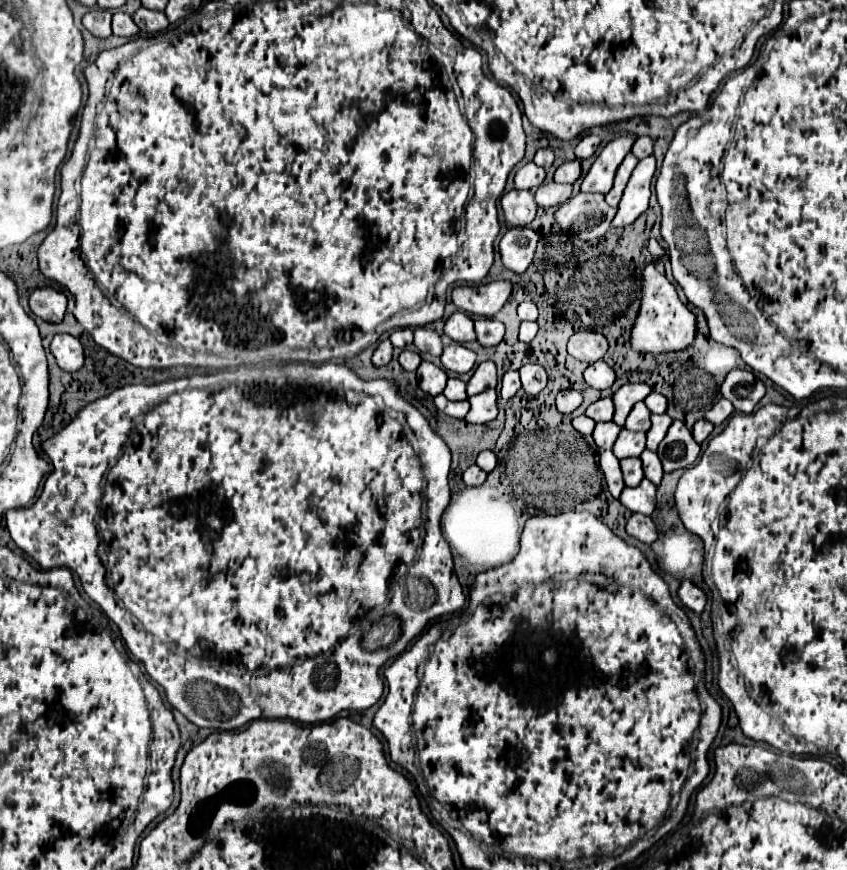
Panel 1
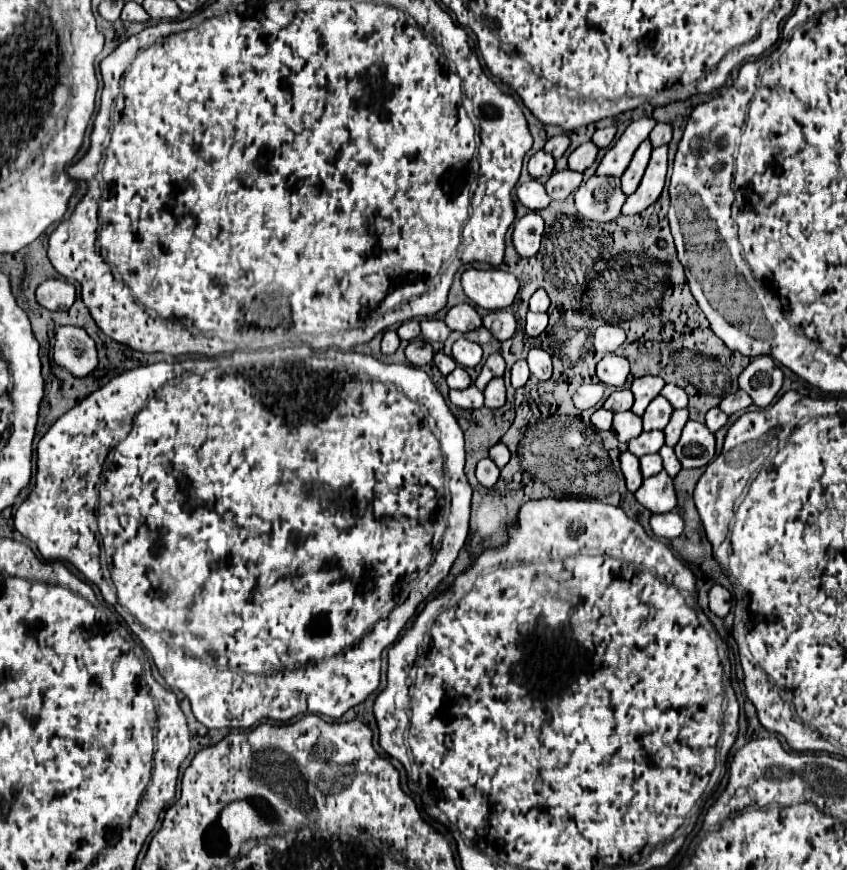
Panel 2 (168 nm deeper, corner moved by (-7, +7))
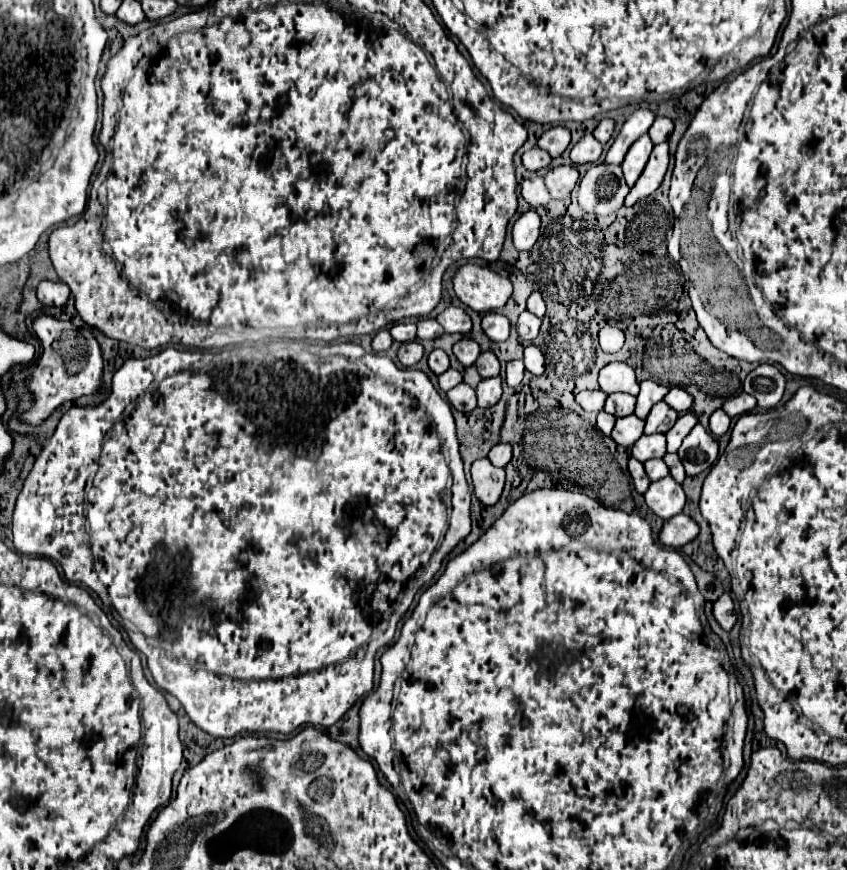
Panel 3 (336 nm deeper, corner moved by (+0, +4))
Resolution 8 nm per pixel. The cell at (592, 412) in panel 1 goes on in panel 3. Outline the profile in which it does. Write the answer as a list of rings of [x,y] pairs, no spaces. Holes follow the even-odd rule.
[[[611,394],[607,398],[607,404],[605,404],[605,410],[617,418],[623,418],[623,416],[629,416],[633,414],[635,410],[635,402],[637,398],[631,396],[631,394]]]

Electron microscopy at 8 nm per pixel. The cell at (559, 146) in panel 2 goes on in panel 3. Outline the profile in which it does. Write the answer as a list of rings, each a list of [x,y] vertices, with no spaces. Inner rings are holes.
[[[553,126],[547,132],[543,132],[537,146],[547,150],[553,158],[557,158],[559,154],[563,154],[563,150],[569,146],[569,142],[571,142],[571,130],[565,126]]]

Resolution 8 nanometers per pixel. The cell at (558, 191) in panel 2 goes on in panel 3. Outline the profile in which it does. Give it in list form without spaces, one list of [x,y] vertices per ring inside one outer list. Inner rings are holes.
[[[575,164],[549,168],[545,174],[545,186],[549,188],[549,194],[553,200],[567,198],[575,188],[577,180],[579,180],[579,170]]]

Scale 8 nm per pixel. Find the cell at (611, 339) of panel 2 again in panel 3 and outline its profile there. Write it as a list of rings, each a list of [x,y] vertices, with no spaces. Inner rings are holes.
[[[609,328],[599,336],[599,344],[605,352],[619,352],[623,348],[623,342],[625,342],[625,334],[619,328]]]

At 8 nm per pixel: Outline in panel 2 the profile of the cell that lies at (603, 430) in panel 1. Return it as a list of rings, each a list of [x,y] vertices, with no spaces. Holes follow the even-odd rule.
[[[632,411],[616,413],[610,431],[618,437],[618,441],[628,443],[632,437],[638,437],[638,433],[642,433],[642,419]]]

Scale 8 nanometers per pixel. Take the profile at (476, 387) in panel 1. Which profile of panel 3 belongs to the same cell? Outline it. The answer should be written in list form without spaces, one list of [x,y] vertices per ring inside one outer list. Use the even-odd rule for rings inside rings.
[[[481,352],[479,360],[475,362],[477,372],[481,374],[481,378],[491,378],[491,376],[499,376],[499,360],[493,352]]]

